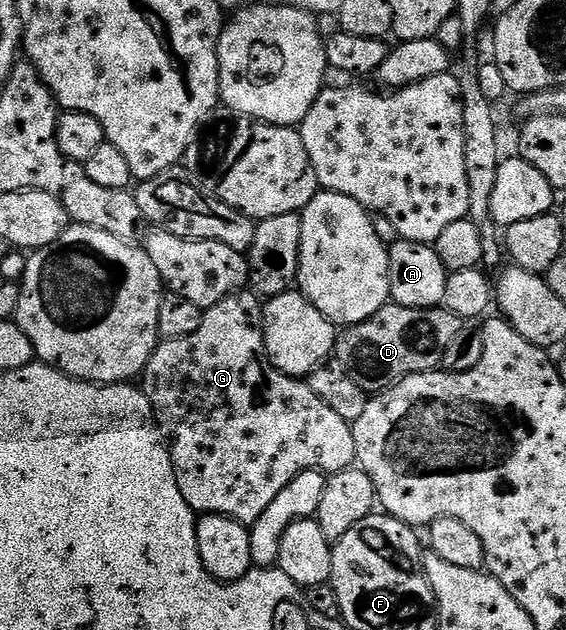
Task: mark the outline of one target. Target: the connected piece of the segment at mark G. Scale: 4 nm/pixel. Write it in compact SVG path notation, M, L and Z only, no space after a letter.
M255 292L231 293L226 299L214 303L214 307L205 309L202 327L198 327L198 331L194 331L194 335L186 335L182 339L173 341L161 340L144 368L142 388L146 399L150 399L152 410L156 412L156 421L164 432L168 450L172 452L172 462L176 468L176 478L178 487L182 491L182 499L186 499L186 503L197 515L201 513L226 515L251 527L258 519L258 515L262 515L262 511L266 511L266 507L270 507L270 502L282 492L282 487L286 487L286 483L290 483L298 475L302 475L302 471L319 469L321 473L331 475L341 473L343 469L350 469L356 465L351 424L346 419L341 419L331 407L326 407L326 403L322 403L322 399L318 399L318 395L314 395L314 391L310 391L307 380L286 375L270 363L264 346L264 306L261 298Z

